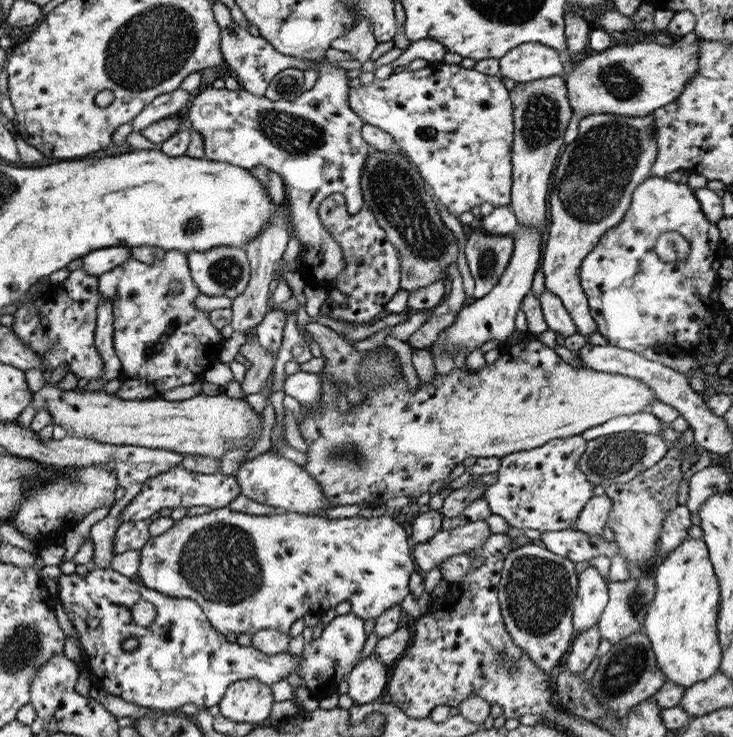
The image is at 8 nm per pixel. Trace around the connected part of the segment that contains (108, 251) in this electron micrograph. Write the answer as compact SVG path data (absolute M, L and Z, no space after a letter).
M111 246L108 248L93 250L82 257L85 273L99 277L116 266L124 264L131 259L130 250L125 246Z

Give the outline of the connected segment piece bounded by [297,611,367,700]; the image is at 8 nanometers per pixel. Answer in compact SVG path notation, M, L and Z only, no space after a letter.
M352 611L344 615L336 615L323 628L320 636L313 637L311 642L305 644L299 658L297 673L301 678L301 684L306 686L313 698L319 700L336 692L336 685L344 680L344 676L348 677L356 666L367 638L364 621Z

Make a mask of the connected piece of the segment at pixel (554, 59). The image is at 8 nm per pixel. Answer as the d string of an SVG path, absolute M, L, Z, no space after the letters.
M532 41L515 46L498 61L499 74L516 83L556 76L564 68L555 48Z

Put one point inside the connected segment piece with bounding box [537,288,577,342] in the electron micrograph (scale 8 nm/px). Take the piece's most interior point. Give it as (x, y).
(555, 314)

